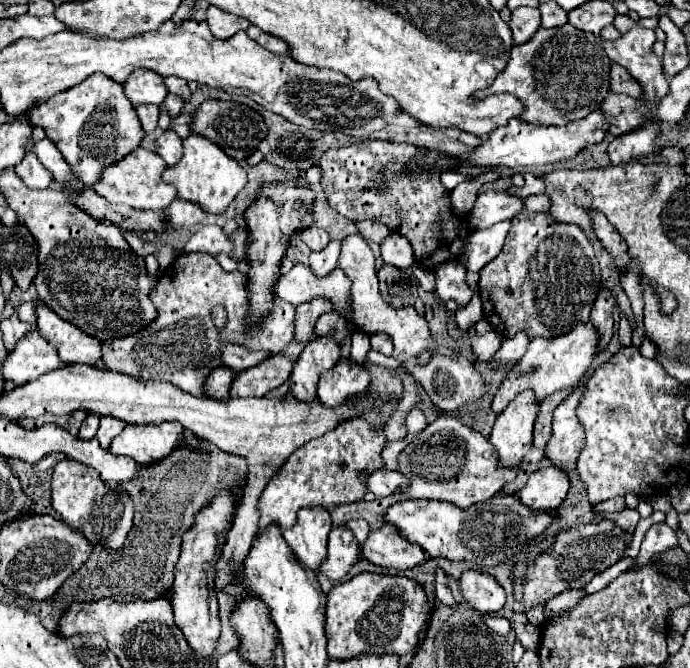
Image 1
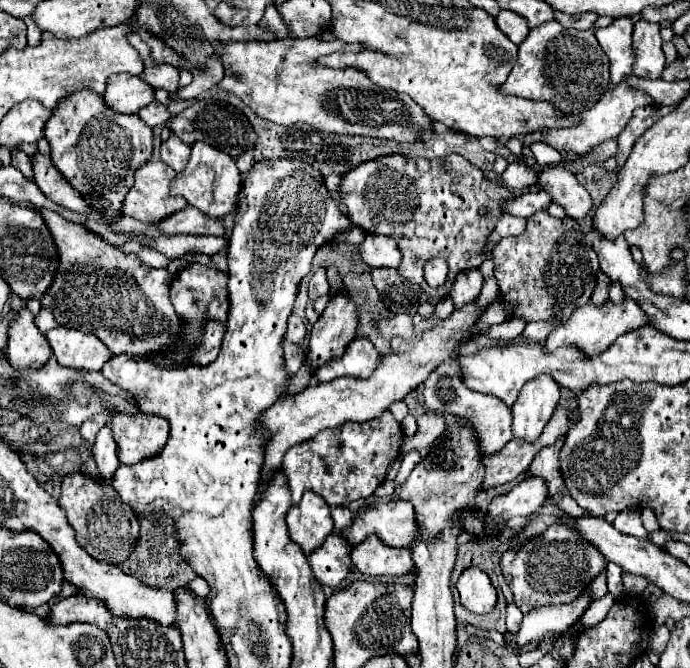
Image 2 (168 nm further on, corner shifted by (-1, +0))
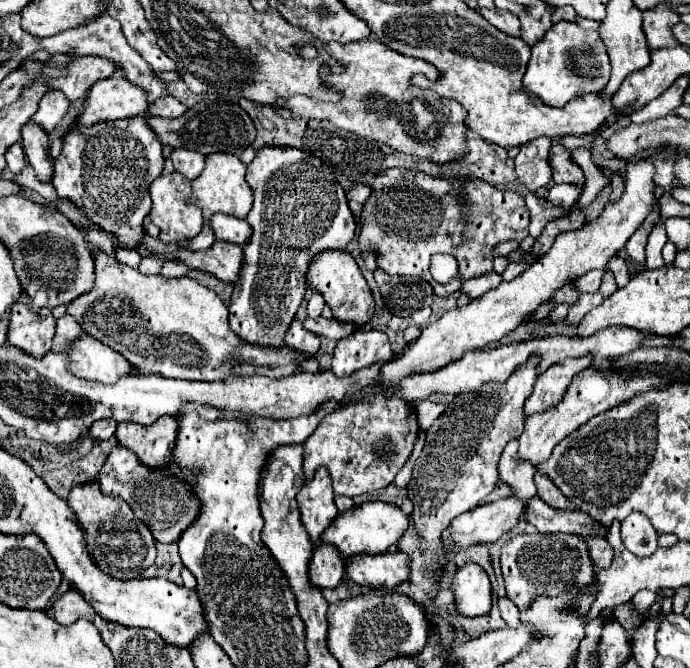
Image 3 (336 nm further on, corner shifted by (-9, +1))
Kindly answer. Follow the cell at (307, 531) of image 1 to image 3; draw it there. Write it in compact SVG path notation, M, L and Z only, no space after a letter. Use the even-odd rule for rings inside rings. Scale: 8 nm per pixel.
M319 469L313 481L307 481L297 493L297 503L301 511L301 523L307 529L311 541L317 545L321 541L323 531L333 523L339 515L333 501L331 477L325 469Z

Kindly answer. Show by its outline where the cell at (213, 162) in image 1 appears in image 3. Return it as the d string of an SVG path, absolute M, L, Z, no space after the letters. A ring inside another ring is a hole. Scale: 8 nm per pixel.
M231 153L207 155L203 173L191 181L191 187L193 187L191 201L203 209L205 217L209 217L213 213L225 213L225 215L235 215L235 217L245 219L247 213L251 211L251 203L253 203L251 189L245 183L245 171L247 171L247 165L237 155L231 155Z

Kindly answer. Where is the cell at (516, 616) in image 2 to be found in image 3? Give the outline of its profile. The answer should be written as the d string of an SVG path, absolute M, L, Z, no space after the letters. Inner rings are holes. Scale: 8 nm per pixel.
M507 597L499 599L499 609L501 609L501 617L505 619L505 623L509 627L519 627L521 625L521 611L517 609L517 605L513 601L509 601Z

